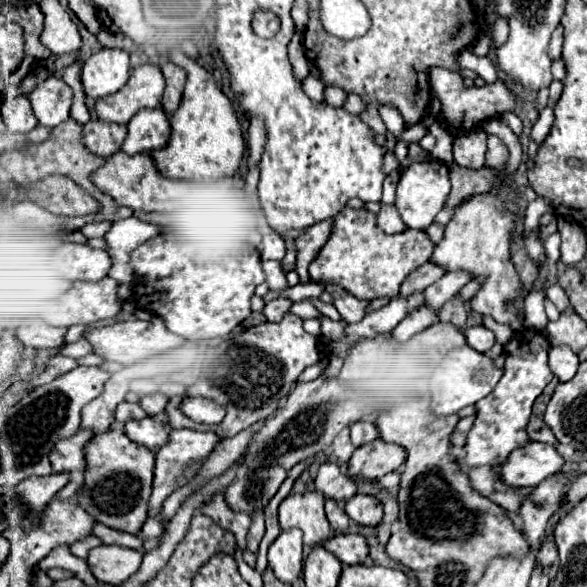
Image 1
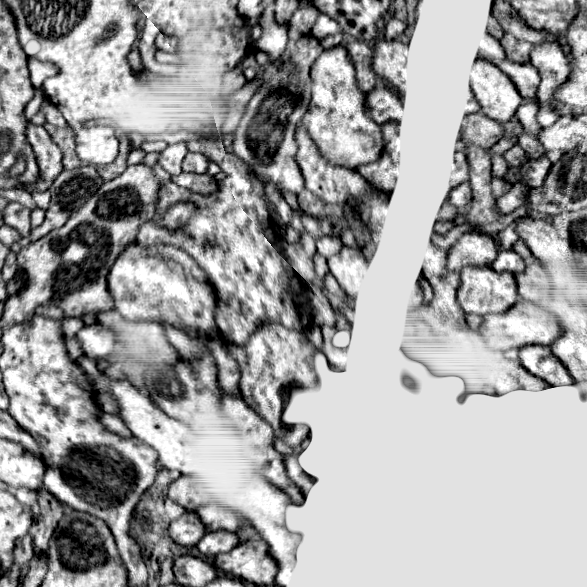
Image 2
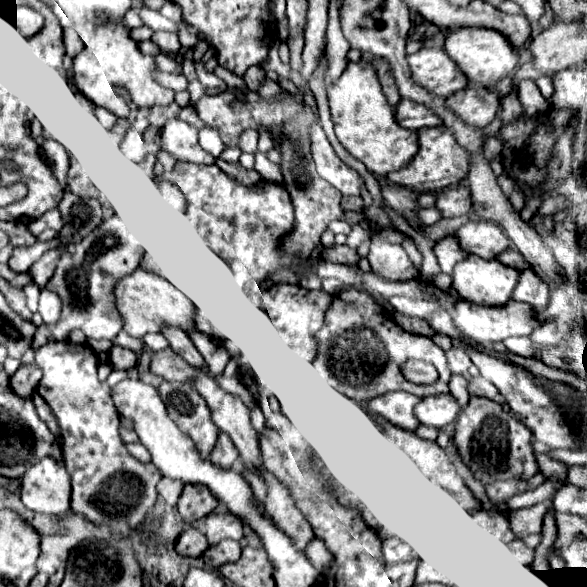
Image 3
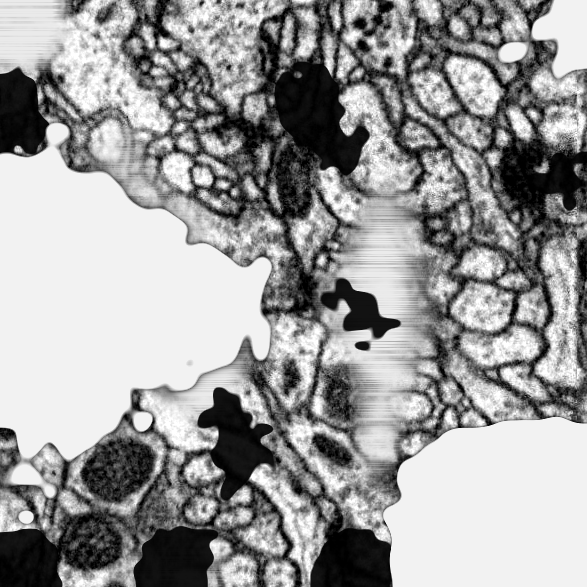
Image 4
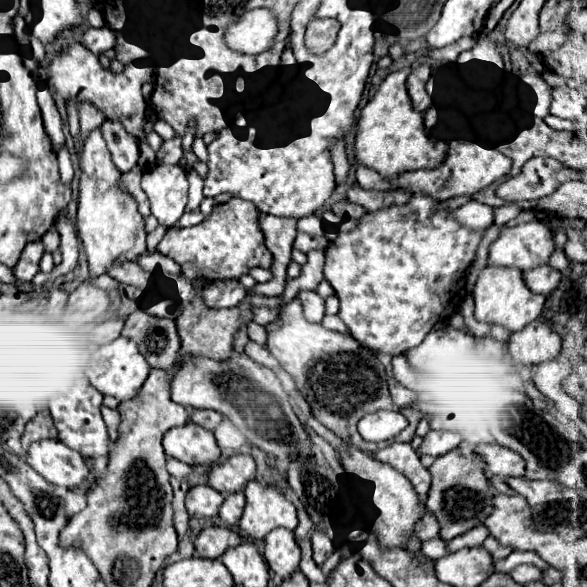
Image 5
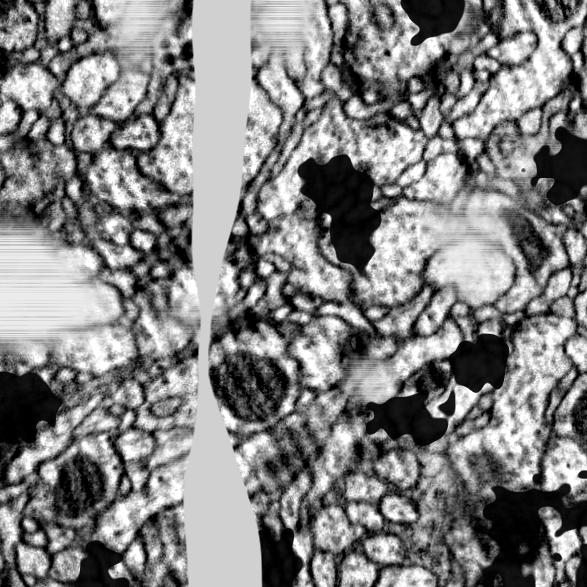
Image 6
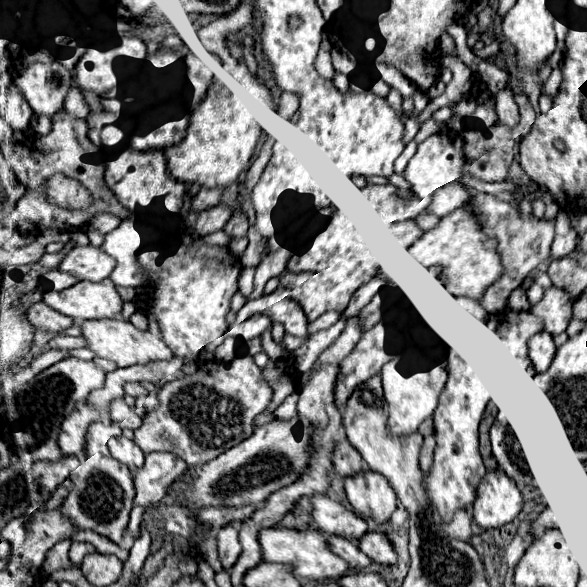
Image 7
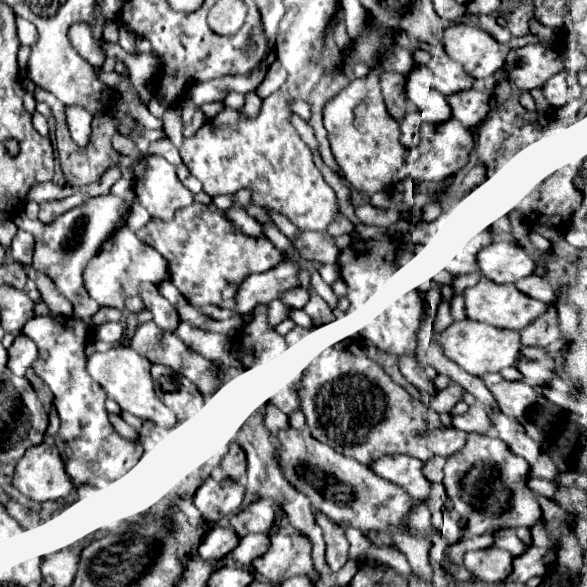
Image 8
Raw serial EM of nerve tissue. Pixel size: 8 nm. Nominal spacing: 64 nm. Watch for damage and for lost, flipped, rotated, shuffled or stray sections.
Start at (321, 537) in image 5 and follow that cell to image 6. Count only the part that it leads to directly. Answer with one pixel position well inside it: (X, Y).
(290, 504)

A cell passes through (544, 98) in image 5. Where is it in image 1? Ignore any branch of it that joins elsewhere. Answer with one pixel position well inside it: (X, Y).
(50, 100)

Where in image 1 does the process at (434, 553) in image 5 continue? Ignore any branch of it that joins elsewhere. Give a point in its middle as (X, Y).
(152, 528)

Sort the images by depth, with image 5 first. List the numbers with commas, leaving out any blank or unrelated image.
5, 1, 7, 8, 6, 3, 4, 2

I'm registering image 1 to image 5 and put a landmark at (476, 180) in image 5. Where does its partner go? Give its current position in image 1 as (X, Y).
(122, 195)

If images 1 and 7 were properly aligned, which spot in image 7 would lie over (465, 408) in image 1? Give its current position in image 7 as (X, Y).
(425, 424)

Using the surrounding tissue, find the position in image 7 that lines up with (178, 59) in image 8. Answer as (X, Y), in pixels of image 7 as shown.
(414, 41)

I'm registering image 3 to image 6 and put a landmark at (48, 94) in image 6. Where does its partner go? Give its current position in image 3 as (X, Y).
(532, 61)

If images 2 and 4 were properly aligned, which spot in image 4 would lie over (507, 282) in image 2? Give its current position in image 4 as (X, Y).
(507, 300)

